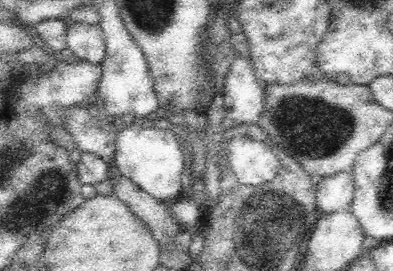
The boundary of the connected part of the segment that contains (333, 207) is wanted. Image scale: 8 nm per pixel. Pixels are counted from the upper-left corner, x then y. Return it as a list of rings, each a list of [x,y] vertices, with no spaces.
[[[341,172],[324,177],[316,187],[316,205],[319,213],[351,209],[354,199],[352,172]]]

